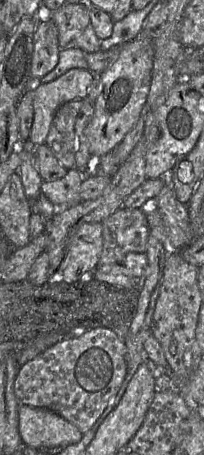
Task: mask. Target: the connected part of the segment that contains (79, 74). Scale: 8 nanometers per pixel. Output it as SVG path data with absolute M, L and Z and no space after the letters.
M71 69L57 79L32 86L34 120L30 130L32 147L46 143L53 118L64 103L84 100L93 82L93 72L88 69Z

